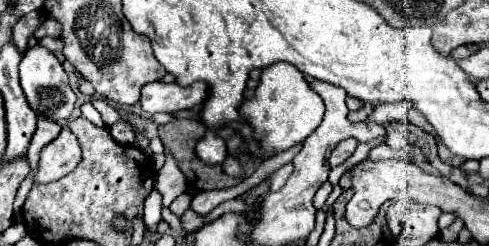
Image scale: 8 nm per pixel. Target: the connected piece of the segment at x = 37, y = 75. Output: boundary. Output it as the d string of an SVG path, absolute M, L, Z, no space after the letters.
M36 44L34 48L26 50L26 54L20 62L20 86L24 90L28 106L32 106L32 110L40 118L48 118L48 120L54 120L54 122L64 122L64 120L70 118L70 114L74 110L76 94L72 92L72 88L68 84L68 76L64 72L62 64L44 46Z

